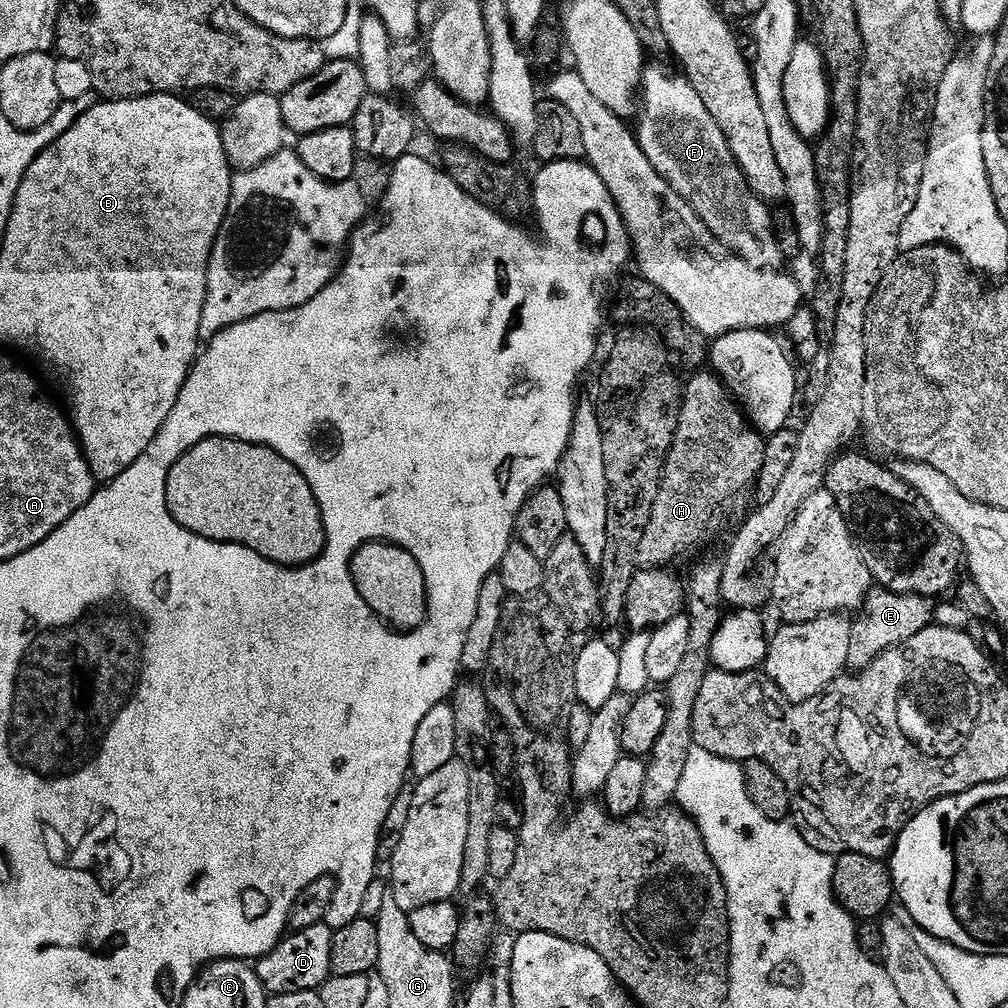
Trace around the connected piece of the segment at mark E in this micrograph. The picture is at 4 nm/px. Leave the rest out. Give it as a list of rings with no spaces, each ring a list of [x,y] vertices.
[[[879,586],[869,589],[864,604],[858,610],[859,615],[852,620],[848,668],[859,670],[870,666],[870,662],[877,660],[886,650],[897,648],[902,642],[914,638],[918,630],[933,623],[932,604],[933,601],[926,596],[891,592],[889,588]]]

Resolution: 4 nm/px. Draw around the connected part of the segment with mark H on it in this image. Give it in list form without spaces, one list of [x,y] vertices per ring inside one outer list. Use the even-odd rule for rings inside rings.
[[[696,370],[682,388],[682,403],[678,430],[664,466],[658,498],[654,502],[654,511],[646,526],[642,546],[638,549],[638,558],[646,568],[663,568],[671,565],[671,560],[692,552],[711,532],[720,528],[724,515],[736,508],[744,500],[744,495],[756,487],[756,479],[762,470],[762,454],[765,437],[752,427],[743,407],[735,396],[728,391],[724,381],[711,370]]]

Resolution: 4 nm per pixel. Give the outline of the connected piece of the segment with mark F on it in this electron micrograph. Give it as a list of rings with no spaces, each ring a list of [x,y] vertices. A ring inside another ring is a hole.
[[[645,67],[642,91],[638,96],[638,117],[640,116],[640,121],[634,124],[636,141],[642,146],[646,158],[650,158],[650,166],[654,166],[654,170],[658,170],[658,174],[662,174],[662,178],[666,178],[666,182],[670,182],[670,186],[674,186],[674,190],[678,190],[678,194],[682,194],[682,198],[686,198],[686,202],[690,202],[690,206],[700,215],[702,222],[706,222],[708,229],[711,230],[729,250],[738,253],[742,259],[746,262],[750,262],[750,266],[754,266],[755,268],[779,269],[781,267],[780,244],[776,241],[775,230],[772,229],[772,216],[768,213],[769,205],[761,200],[759,196],[756,196],[754,190],[746,182],[746,178],[742,174],[742,170],[738,166],[734,154],[730,154],[730,146],[726,142],[726,134],[722,134],[722,130],[718,130],[718,122],[714,122],[714,118],[710,115],[710,110],[706,110],[706,105],[702,102],[702,98],[698,98],[698,90],[694,90],[694,86],[688,81],[687,76],[681,74],[679,71],[676,72],[671,72],[668,68]]]

